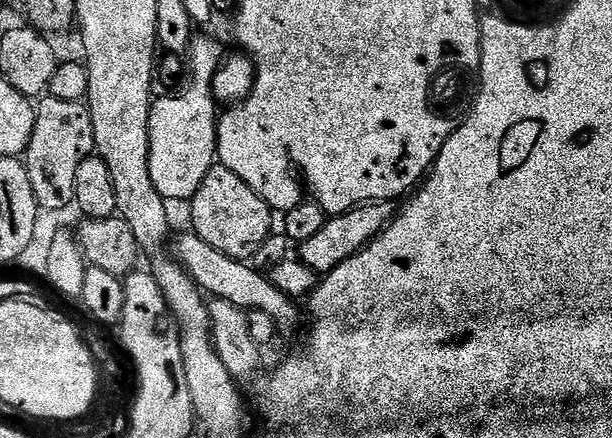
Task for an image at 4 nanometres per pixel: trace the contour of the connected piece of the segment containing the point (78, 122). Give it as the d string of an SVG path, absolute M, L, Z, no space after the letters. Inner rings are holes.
M46 95L38 99L35 104L35 130L31 134L29 149L23 154L23 163L27 174L31 178L31 190L37 199L38 209L57 212L60 208L72 205L75 201L75 174L79 166L89 156L94 155L95 126L91 126L91 114L88 103L76 100L63 102L63 98Z

